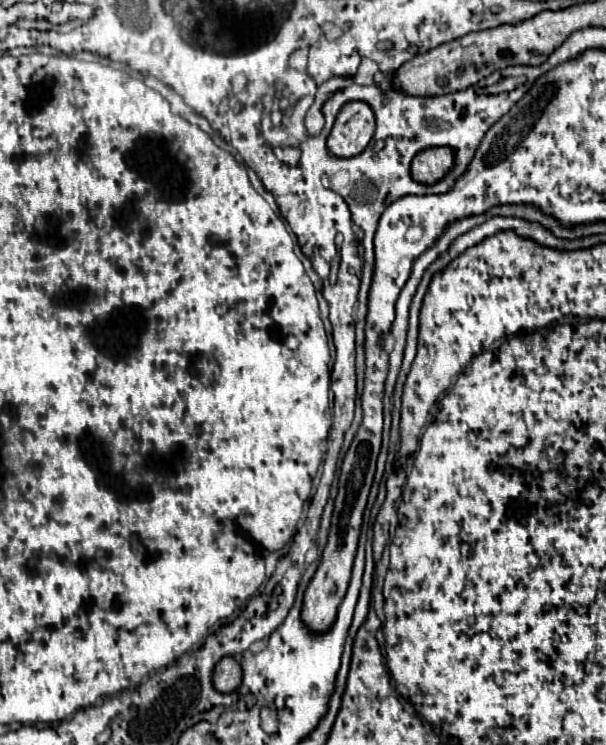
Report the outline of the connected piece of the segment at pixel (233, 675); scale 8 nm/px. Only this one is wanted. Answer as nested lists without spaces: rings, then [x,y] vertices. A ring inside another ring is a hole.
[[[223,658],[213,672],[213,686],[217,692],[229,694],[241,684],[241,666],[235,658]]]

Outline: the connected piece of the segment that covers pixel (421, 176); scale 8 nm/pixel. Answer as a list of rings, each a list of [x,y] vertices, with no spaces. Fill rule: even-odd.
[[[427,148],[413,158],[411,174],[421,184],[435,184],[453,166],[453,152],[449,148]]]

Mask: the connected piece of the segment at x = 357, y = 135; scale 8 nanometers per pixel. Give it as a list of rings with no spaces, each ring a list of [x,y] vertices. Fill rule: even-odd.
[[[347,102],[335,118],[327,138],[329,150],[339,158],[361,154],[375,132],[375,114],[367,102]]]

